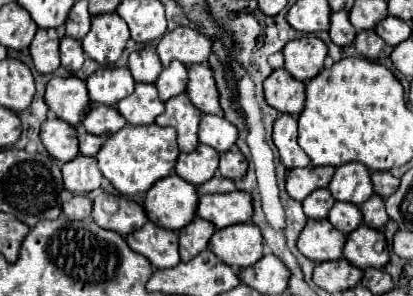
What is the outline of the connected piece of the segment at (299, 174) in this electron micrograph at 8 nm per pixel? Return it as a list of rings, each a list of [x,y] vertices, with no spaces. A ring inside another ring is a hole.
[[[304,166],[304,168],[292,168],[286,174],[286,192],[294,200],[304,200],[312,190],[326,188],[330,184],[330,178],[334,174],[332,166]]]

